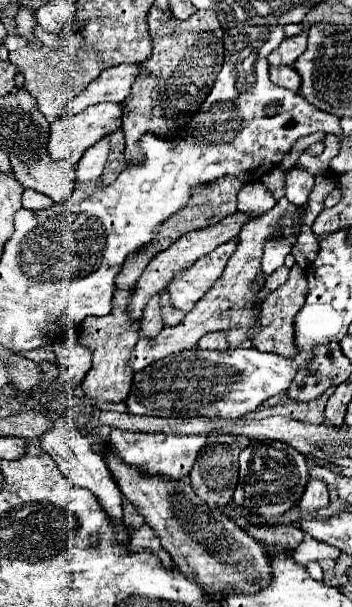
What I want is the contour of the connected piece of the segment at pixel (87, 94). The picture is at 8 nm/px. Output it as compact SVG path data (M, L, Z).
M122 64L122 66L112 66L100 74L94 82L88 84L88 88L80 94L74 96L72 104L74 108L70 110L68 116L74 116L88 106L100 104L100 102L124 102L124 98L130 94L132 80L136 80L138 74L138 64Z

